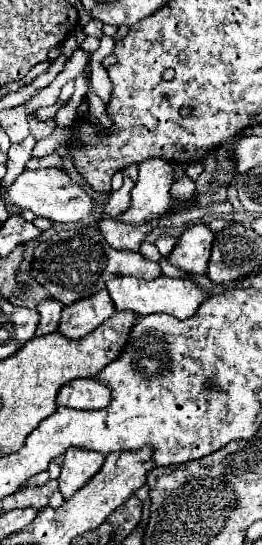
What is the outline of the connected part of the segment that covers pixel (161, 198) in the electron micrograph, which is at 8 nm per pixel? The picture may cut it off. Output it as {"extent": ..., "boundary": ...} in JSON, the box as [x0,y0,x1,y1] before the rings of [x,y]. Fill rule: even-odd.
{"extent":[114,158,194,226],"boundary":[[[148,158],[144,162],[140,162],[140,174],[138,174],[138,182],[130,192],[130,206],[128,210],[124,210],[120,216],[116,216],[114,220],[124,222],[124,224],[132,224],[132,226],[140,226],[144,222],[154,222],[160,220],[166,214],[178,212],[178,210],[186,210],[194,204],[194,198],[190,200],[176,200],[170,194],[170,186],[174,184],[174,170],[172,170],[172,162],[166,162],[164,158]]]}

